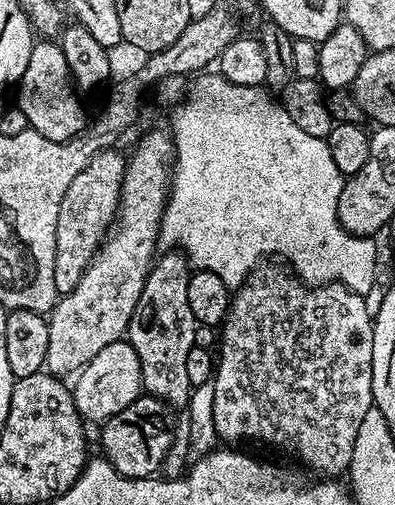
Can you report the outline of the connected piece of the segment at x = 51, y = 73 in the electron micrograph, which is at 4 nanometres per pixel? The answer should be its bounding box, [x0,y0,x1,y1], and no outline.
[17,42,84,143]

